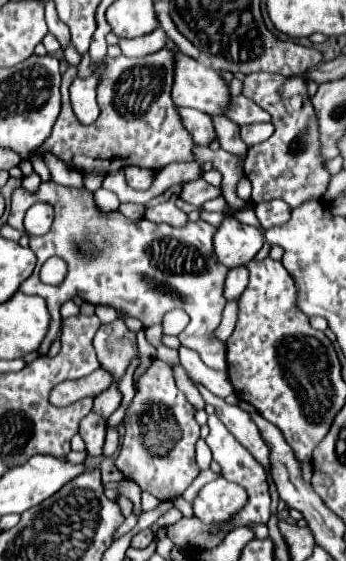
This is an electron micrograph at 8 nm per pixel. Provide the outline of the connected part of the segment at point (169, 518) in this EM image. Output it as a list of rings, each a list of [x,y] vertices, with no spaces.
[[[171,509],[171,513],[165,513],[165,515],[163,515],[163,517],[161,517],[159,521],[156,521],[151,527],[155,537],[159,527],[162,525],[173,525],[173,523],[177,523],[181,517],[183,517],[183,515],[181,515],[177,509]]]

